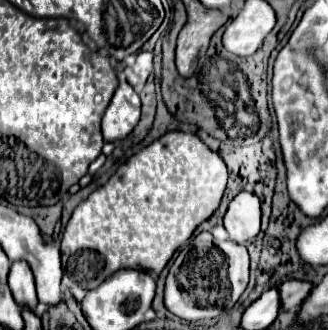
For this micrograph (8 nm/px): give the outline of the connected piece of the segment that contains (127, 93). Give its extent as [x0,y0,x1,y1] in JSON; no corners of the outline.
[101,81,140,141]

